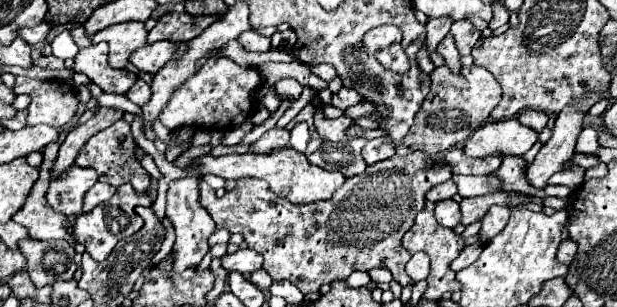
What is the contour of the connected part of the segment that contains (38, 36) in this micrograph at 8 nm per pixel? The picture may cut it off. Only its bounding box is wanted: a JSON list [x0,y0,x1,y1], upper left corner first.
[19,22,53,44]

